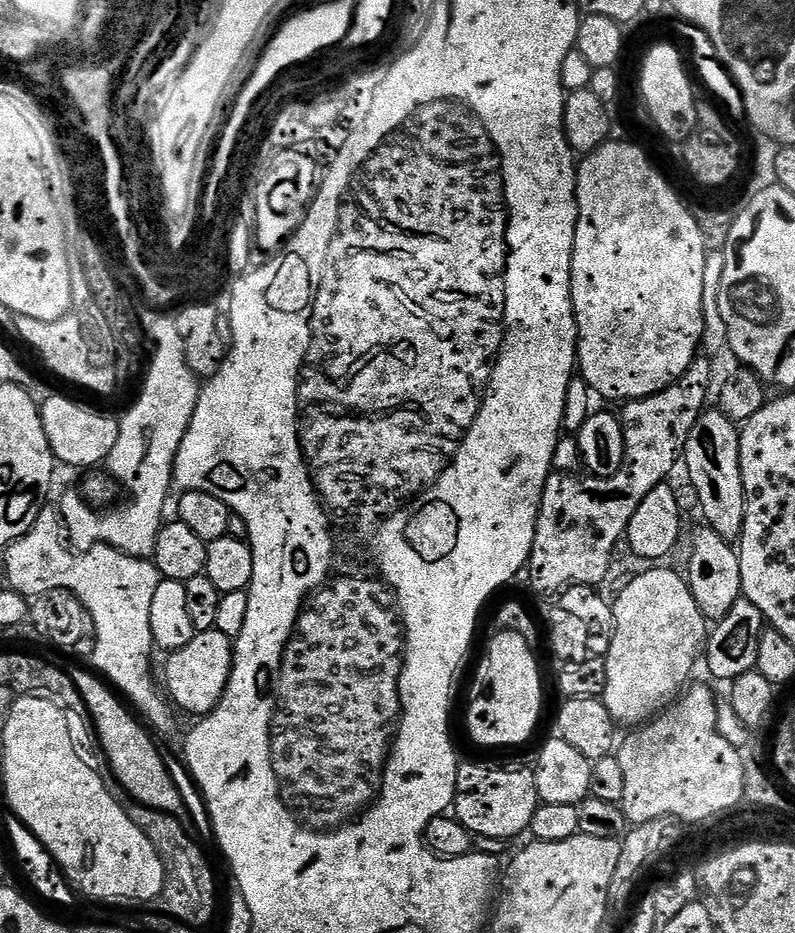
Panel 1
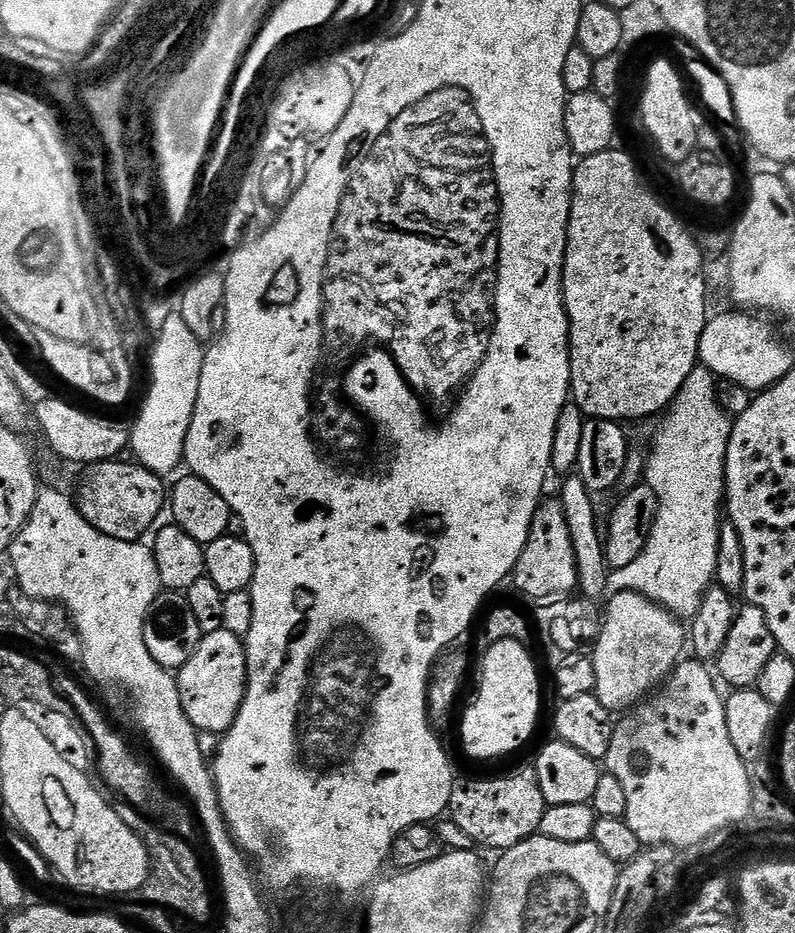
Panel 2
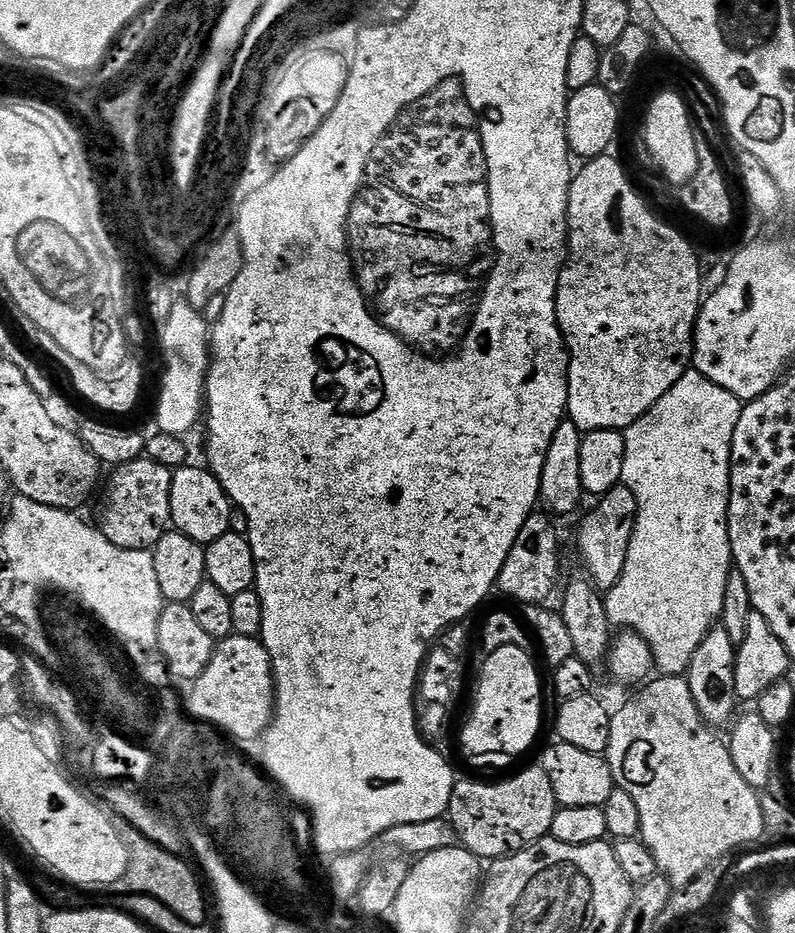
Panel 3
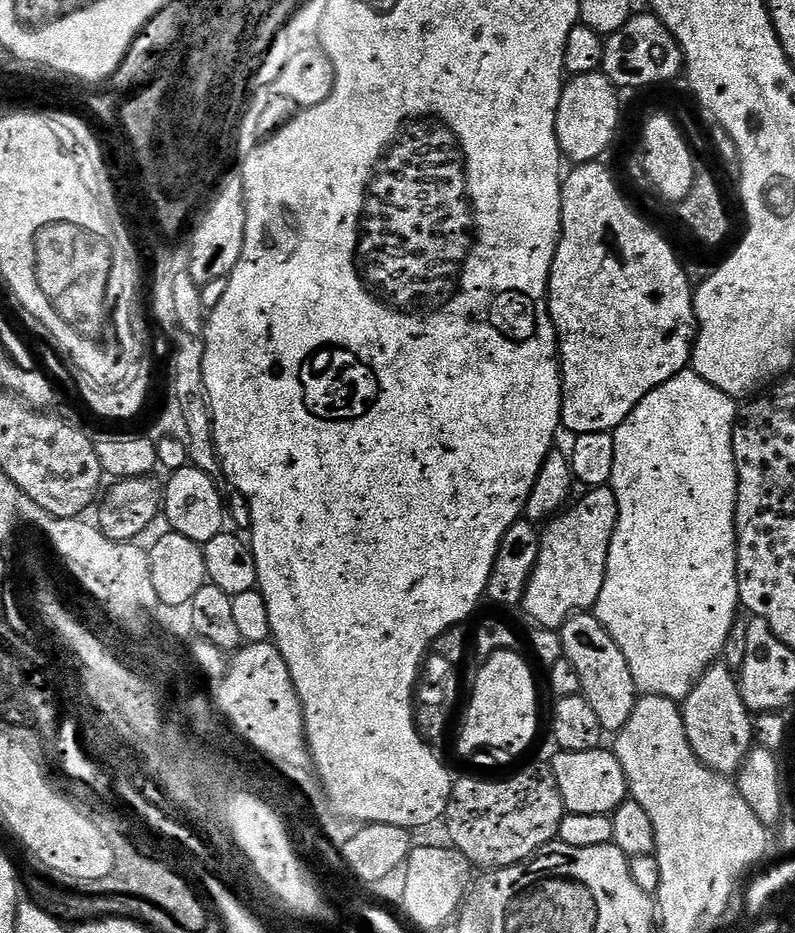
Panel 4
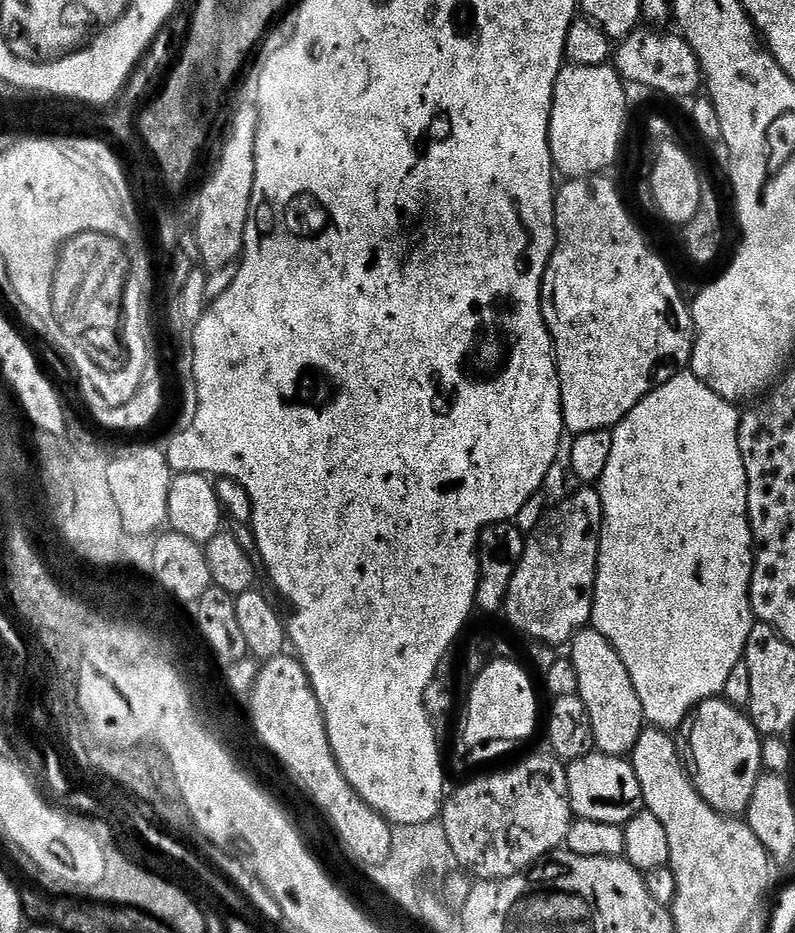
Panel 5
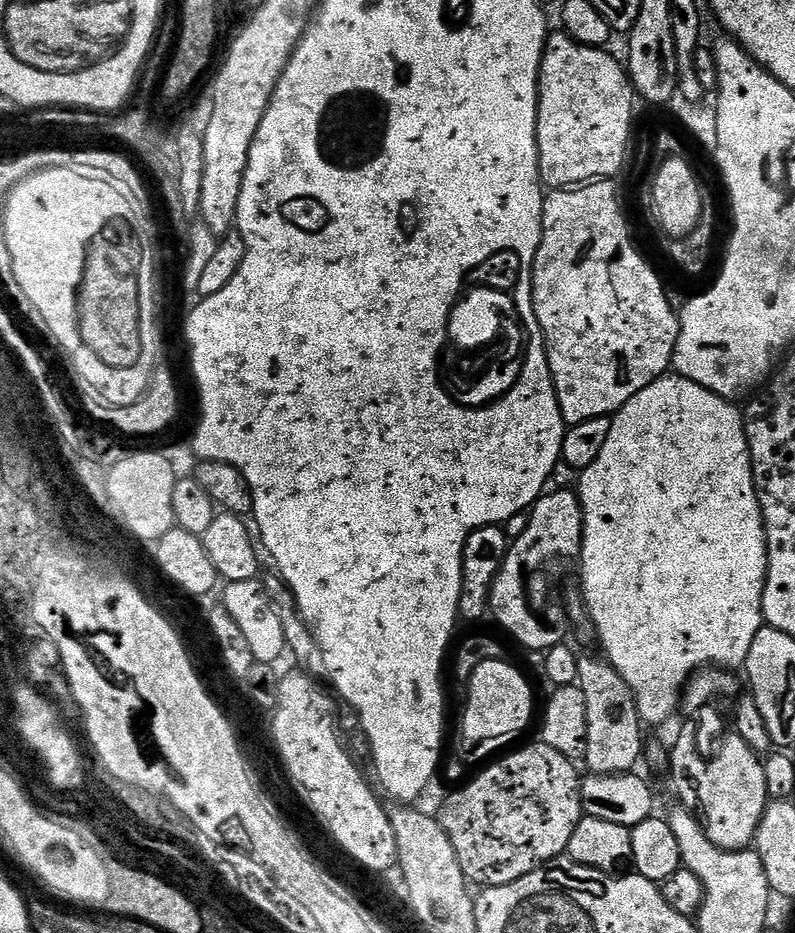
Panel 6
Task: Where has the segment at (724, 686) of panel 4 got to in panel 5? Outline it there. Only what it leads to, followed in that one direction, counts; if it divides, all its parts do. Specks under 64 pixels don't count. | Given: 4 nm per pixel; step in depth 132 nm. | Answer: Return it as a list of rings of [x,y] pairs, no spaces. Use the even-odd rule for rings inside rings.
[[[723,698],[704,700],[689,712],[688,717],[685,718],[683,722],[682,731],[679,735],[680,734],[681,736],[678,736],[678,747],[680,749],[682,763],[684,767],[688,769],[692,778],[692,784],[698,790],[700,797],[702,797],[711,808],[721,812],[723,816],[743,817],[750,806],[750,798],[754,798],[754,786],[759,782],[764,766],[764,763],[762,762],[762,737],[759,730],[752,725],[752,719],[749,718],[747,711],[736,708],[728,700]]]

